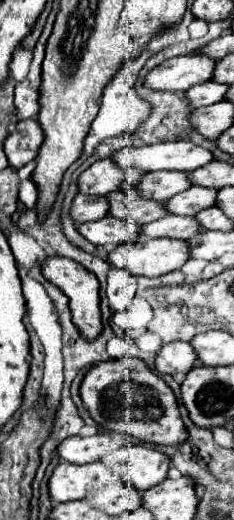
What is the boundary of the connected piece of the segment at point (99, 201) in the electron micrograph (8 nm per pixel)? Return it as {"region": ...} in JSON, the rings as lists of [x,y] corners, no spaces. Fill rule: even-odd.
{"region":[[[77,194],[71,206],[71,216],[77,224],[89,222],[89,220],[101,220],[107,214],[109,214],[109,200],[105,196]]]}

